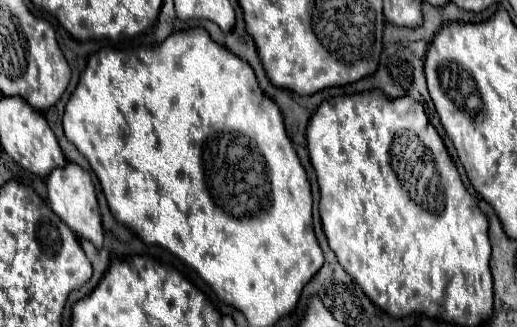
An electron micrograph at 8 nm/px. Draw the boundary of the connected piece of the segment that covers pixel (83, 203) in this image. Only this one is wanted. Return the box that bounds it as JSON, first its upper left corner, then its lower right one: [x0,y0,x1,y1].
[46,161,104,249]

